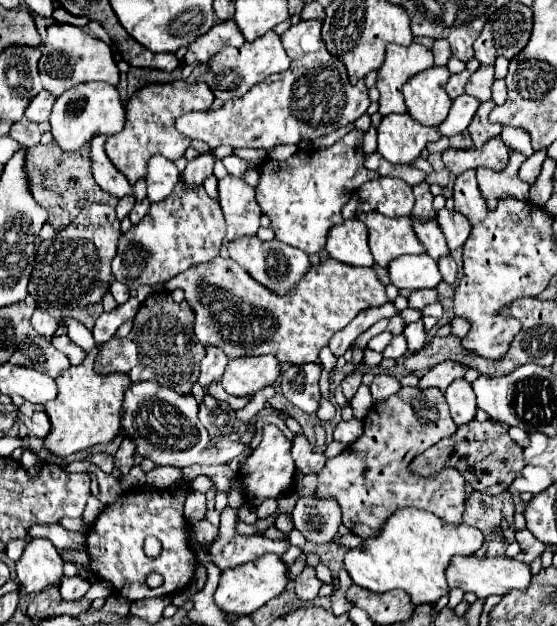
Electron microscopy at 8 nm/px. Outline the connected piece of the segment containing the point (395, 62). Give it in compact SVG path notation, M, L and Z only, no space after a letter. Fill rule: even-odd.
M415 42L409 48L399 46L399 44L389 44L383 68L379 70L379 78L377 78L377 90L381 92L379 114L381 116L387 116L387 114L405 114L407 106L405 106L405 100L403 100L403 94L401 94L401 86L411 76L415 76L415 74L419 74L419 72L423 72L423 70L427 70L431 66L433 66L433 52L427 50L425 46L415 44Z

